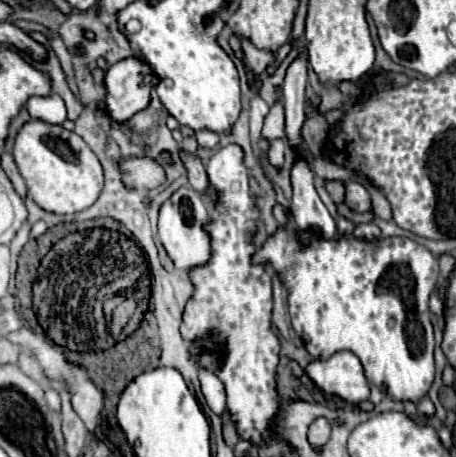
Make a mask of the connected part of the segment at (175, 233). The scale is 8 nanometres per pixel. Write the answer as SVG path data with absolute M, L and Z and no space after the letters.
M179 187L159 209L159 241L163 243L167 255L173 259L175 269L185 273L195 265L207 263L211 255L209 247L209 237L203 231L203 225L209 221L209 211L207 205L203 203L201 195L193 191L191 187Z

